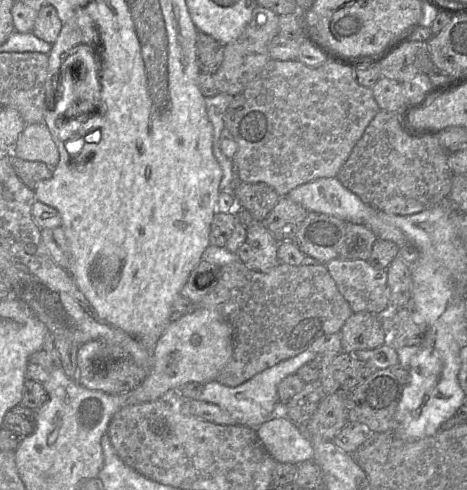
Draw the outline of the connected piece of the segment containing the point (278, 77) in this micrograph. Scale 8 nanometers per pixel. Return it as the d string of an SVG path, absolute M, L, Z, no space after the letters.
M270 59L258 76L234 96L224 114L224 128L229 130L238 146L232 158L238 180L264 183L281 197L302 184L336 177L379 111L372 88L361 86L349 67L327 60L320 67L309 67L298 60Z

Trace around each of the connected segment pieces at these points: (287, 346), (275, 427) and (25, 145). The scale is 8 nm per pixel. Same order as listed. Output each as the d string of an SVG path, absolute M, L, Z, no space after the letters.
M240 260L221 267L221 277L215 288L192 308L217 310L233 329L233 354L216 381L235 387L281 361L307 350L319 337L339 333L353 314L349 303L339 292L324 264L289 265L280 263L266 272L248 269Z
M285 416L263 422L256 432L267 452L277 462L298 465L303 461L313 460L311 440L298 425Z
M44 122L26 124L14 148L13 155L28 161L41 161L54 168L59 161L59 150Z

